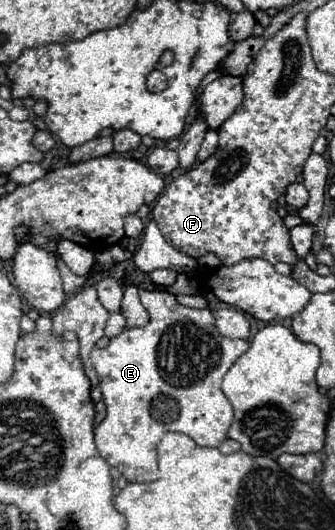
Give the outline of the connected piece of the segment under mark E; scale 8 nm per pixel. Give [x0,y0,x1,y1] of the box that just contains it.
[91,291,249,481]

